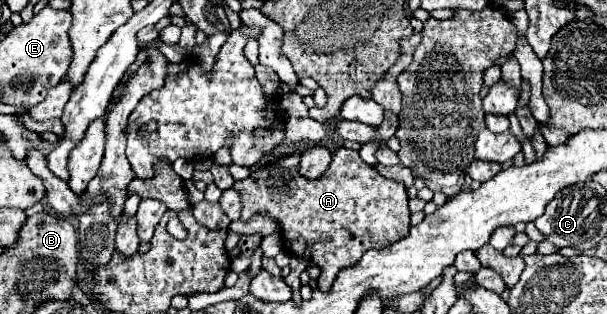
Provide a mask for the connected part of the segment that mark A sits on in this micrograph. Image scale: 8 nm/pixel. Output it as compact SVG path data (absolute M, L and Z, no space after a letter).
M337 149L325 175L309 181L299 175L299 155L289 155L259 167L251 177L235 181L233 189L241 193L241 219L265 213L275 217L283 235L285 251L313 261L321 267L317 287L327 291L345 263L357 263L371 247L381 249L403 239L409 231L407 189L403 183L381 177L371 165L359 159L353 149Z

